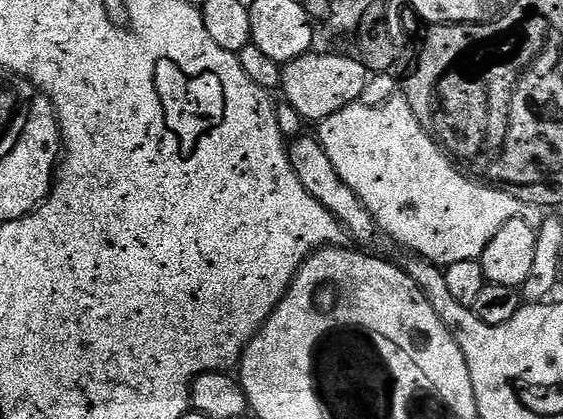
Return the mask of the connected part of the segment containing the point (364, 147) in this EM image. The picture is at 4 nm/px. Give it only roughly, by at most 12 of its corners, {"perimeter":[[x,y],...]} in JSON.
{"perimeter":[[397,92],[333,112],[329,160],[435,266],[545,214],[458,174]]}

